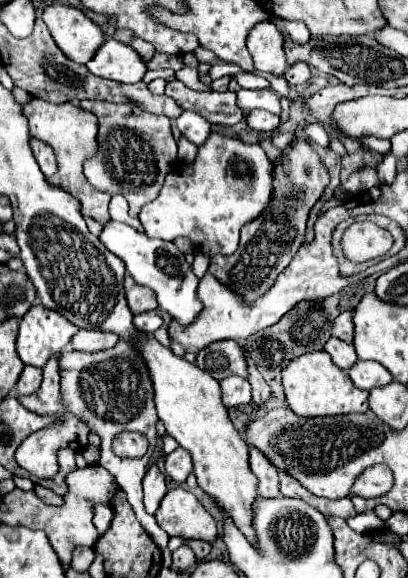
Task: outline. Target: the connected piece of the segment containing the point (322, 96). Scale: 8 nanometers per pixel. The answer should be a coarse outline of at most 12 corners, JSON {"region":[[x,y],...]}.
{"region":[[374,85],[324,87],[306,99],[320,125],[332,125],[338,103],[382,95]]}

